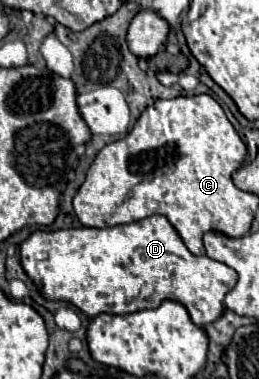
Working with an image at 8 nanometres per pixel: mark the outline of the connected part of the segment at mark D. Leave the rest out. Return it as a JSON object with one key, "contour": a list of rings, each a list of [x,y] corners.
{"contour":[[[162,214],[112,228],[36,230],[22,242],[20,262],[44,298],[72,302],[90,318],[102,312],[130,314],[156,308],[162,300],[174,300],[188,310],[196,326],[206,326],[222,316],[224,294],[238,280],[238,274],[226,264],[194,256]]]}

